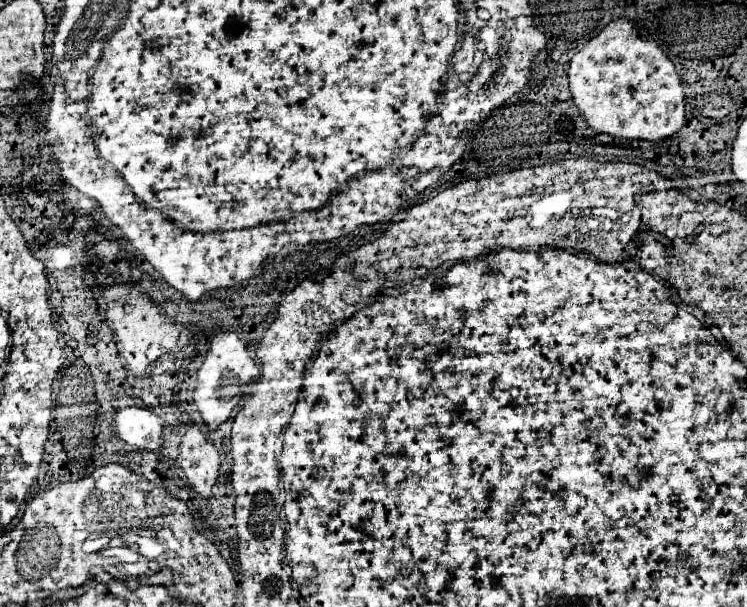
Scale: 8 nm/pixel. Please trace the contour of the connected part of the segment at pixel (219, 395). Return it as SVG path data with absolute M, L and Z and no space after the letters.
M216 331L212 335L212 343L210 349L206 353L206 359L202 363L202 367L198 369L198 383L200 387L196 389L196 405L198 411L202 413L204 423L214 429L216 425L224 423L226 419L232 417L234 407L238 405L240 399L232 399L232 397L245 397L248 393L252 393L252 383L262 376L262 367L260 362L260 371L256 369L254 359L248 353L248 346L251 350L255 350L256 343L248 343L244 339L238 337L238 333L234 331Z

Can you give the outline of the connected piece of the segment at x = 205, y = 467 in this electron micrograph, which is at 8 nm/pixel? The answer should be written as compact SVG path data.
M190 423L182 443L180 443L180 467L186 473L186 479L190 485L202 495L212 495L212 485L218 479L220 471L220 451L218 447L202 433L202 427L196 423Z

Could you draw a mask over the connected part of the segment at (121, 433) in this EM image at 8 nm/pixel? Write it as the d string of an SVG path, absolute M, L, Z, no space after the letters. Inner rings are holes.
M124 407L112 417L114 437L126 441L132 447L150 451L158 451L162 445L162 425L162 419L156 417L148 407ZM150 431L156 433L156 437L148 437Z

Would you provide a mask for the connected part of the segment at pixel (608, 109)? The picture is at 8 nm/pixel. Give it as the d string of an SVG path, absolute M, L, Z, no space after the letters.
M614 19L596 37L592 37L572 57L568 79L576 107L586 117L588 127L598 133L608 133L612 137L624 139L656 141L674 135L686 122L685 93L674 63L664 55L664 51L650 37L650 33L640 33L636 23L630 19Z

